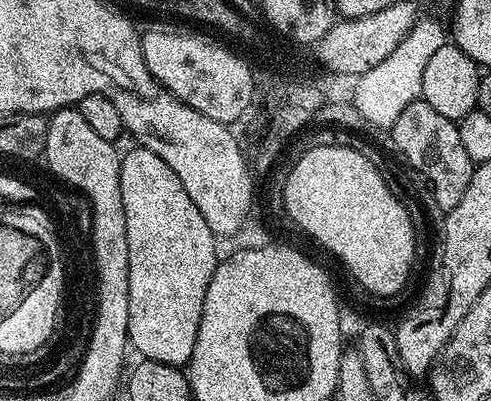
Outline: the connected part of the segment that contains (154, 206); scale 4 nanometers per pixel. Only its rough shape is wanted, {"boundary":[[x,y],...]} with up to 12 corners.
{"boundary":[[144,146],[119,160],[130,345],[186,367],[217,235]]}

